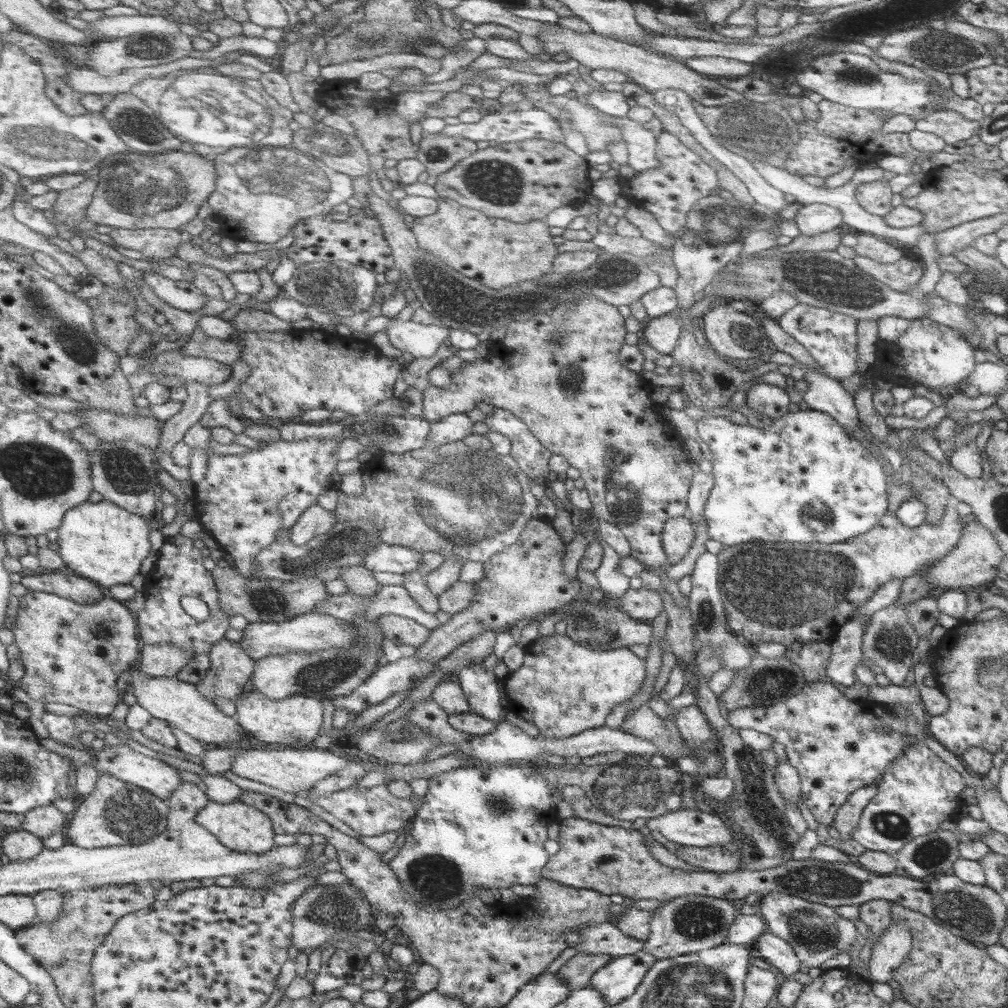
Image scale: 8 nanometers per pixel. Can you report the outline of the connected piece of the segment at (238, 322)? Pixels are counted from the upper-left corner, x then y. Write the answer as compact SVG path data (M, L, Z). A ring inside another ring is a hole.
M244 309L233 319L233 324L238 331L246 332L286 332L292 329L292 324L280 320L271 310L262 311Z

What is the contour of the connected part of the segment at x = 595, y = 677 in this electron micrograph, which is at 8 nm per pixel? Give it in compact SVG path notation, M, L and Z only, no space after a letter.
M559 633L539 636L526 644L524 664L504 679L503 689L509 709L538 728L539 735L549 739L568 739L571 736L604 726L608 714L637 694L645 678L646 662L625 648L608 651L590 650L578 645L568 635Z

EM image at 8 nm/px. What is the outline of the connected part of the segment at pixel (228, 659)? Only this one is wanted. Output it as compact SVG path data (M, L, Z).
M221 640L219 644L214 646L211 653L212 667L206 678L197 684L201 693L208 696L210 700L217 702L221 698L231 698L235 700L236 696L244 694L246 686L251 684L255 676L257 661L240 645L240 641Z

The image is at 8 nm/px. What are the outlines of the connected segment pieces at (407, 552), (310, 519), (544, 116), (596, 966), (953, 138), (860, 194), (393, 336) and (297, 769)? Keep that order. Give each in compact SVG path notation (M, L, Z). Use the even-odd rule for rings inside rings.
M381 543L362 563L372 572L406 575L418 571L422 565L422 553L412 548Z
M318 504L309 507L289 531L290 541L294 545L306 545L316 536L327 534L336 521L336 514L321 508Z
M524 105L512 110L503 108L501 111L491 112L487 116L483 116L480 122L476 122L476 124L459 123L454 124L454 126L446 125L440 133L448 136L461 136L468 140L473 140L475 143L482 142L482 140L486 140L486 142L492 142L494 140L500 144L532 138L562 143L565 140L566 129L561 123L556 122L548 112L538 110L538 108L534 108L533 106Z
M577 953L559 969L557 975L566 981L572 991L587 988L593 976L611 961L610 958L607 954Z
M944 109L918 120L915 128L940 137L945 144L962 144L969 138L979 136L981 124L966 119L954 110Z
M876 180L876 182L868 182L868 184L858 184L856 190L856 199L858 204L876 216L886 216L892 209L891 187L885 180Z
M396 317L389 319L390 324L385 331L390 344L415 359L432 356L450 336L451 329L439 324L426 326L412 320L401 322Z
M293 747L250 749L243 750L237 756L232 771L241 777L278 788L282 792L296 794L300 793L300 791L310 790L317 782L329 776L334 776L337 772L343 770L347 763L346 758L338 755L336 752L315 747L300 749Z

